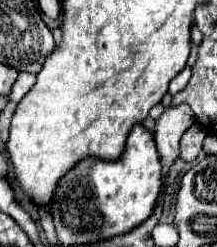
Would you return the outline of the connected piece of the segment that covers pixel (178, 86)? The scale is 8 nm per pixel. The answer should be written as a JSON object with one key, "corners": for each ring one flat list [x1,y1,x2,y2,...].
{"corners":[[184,67,184,71,180,71,180,73,170,81,170,89,168,89,168,93,170,93,170,95,176,95,178,91,182,91,182,89,186,87,188,79,190,79,190,67]]}

